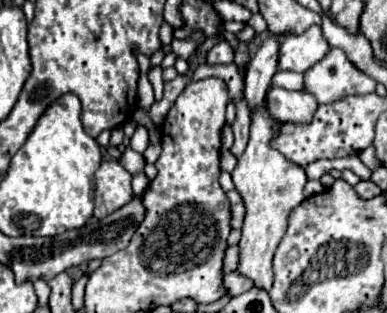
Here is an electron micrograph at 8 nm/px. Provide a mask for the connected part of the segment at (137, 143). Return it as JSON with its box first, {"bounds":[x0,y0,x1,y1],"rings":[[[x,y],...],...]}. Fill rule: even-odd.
{"bounds":[130,127,150,153],"rings":[[[136,127],[136,133],[130,139],[130,147],[138,153],[144,153],[144,149],[148,147],[150,139],[148,139],[148,129],[146,127]]]}

